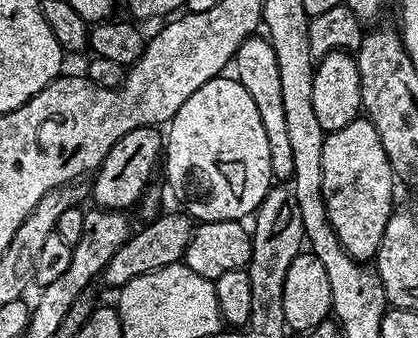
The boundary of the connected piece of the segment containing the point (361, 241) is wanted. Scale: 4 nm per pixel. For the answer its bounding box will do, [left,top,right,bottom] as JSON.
[322,119,394,262]

